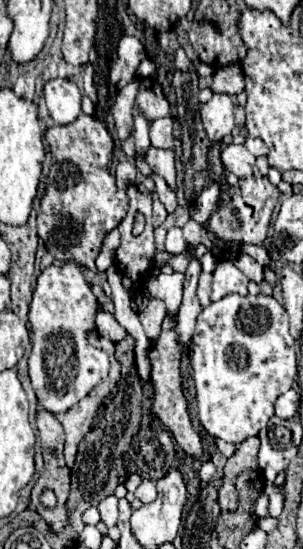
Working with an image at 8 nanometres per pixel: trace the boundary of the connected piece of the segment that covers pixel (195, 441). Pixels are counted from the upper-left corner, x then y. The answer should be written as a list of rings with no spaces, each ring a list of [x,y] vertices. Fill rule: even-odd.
[[[168,318],[162,324],[162,334],[158,338],[158,342],[152,346],[150,350],[150,362],[152,362],[152,386],[154,386],[154,404],[152,404],[152,412],[160,418],[160,422],[172,432],[174,440],[178,442],[178,446],[188,454],[188,456],[198,456],[202,454],[202,442],[200,436],[194,432],[190,416],[188,416],[188,406],[186,406],[186,398],[182,394],[182,378],[180,378],[180,356],[182,356],[182,348],[178,344],[178,336],[176,336],[176,320]]]

